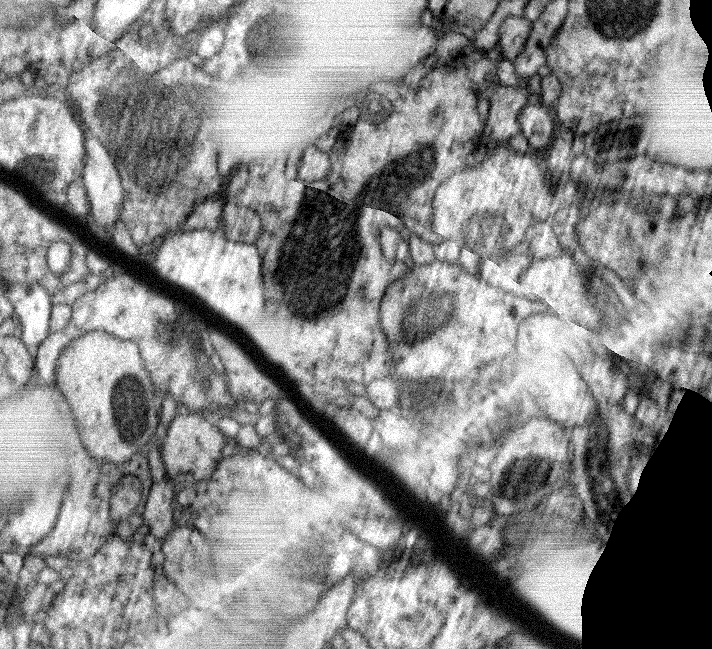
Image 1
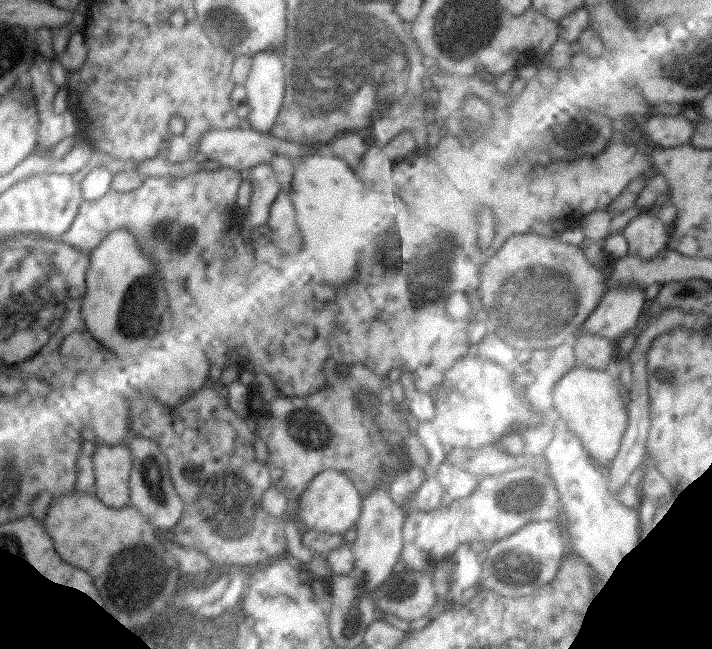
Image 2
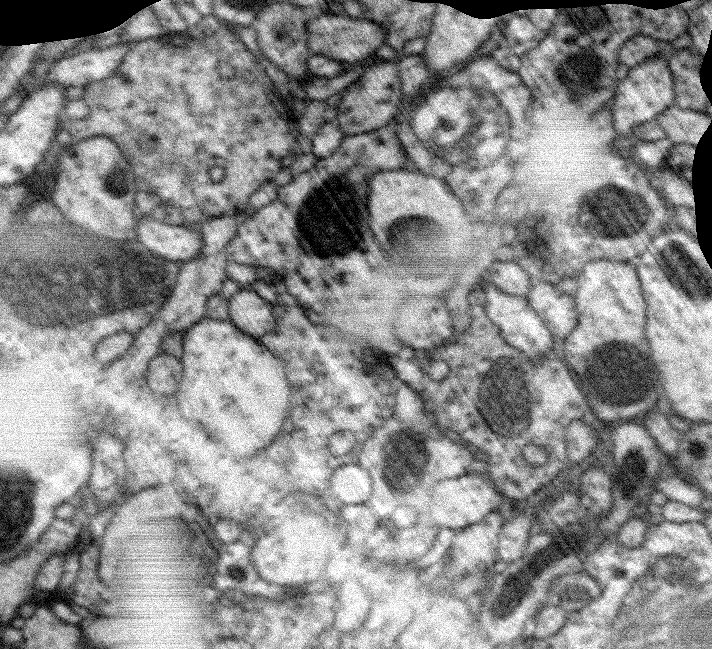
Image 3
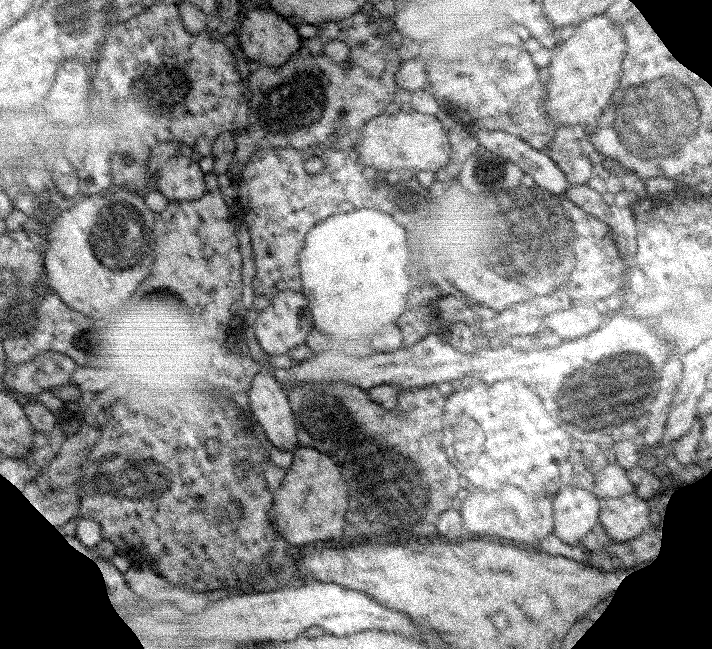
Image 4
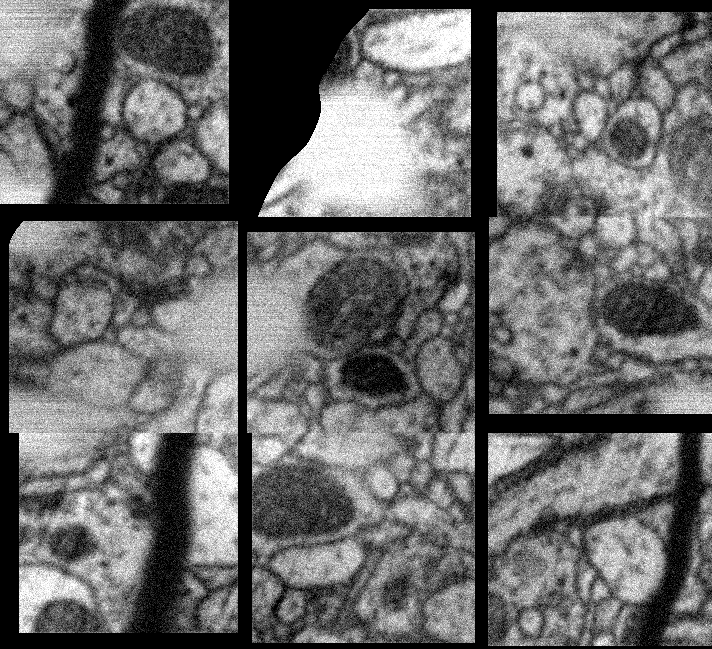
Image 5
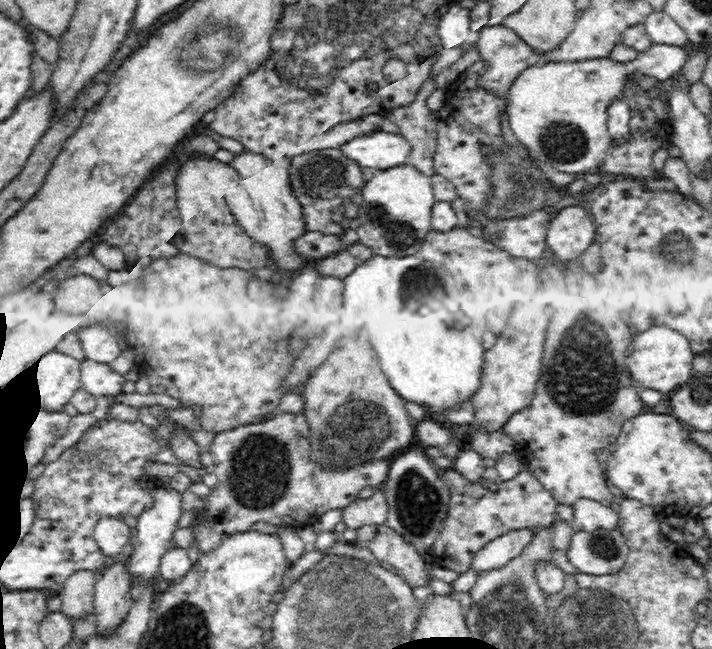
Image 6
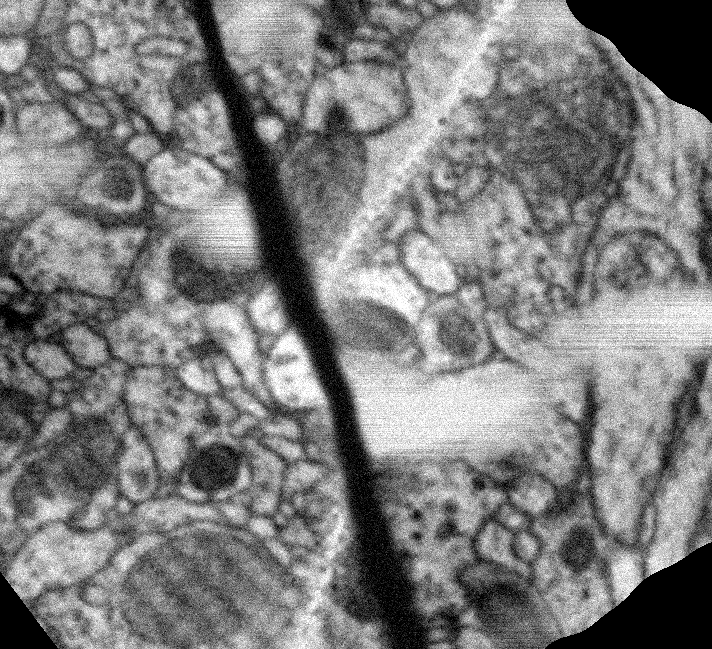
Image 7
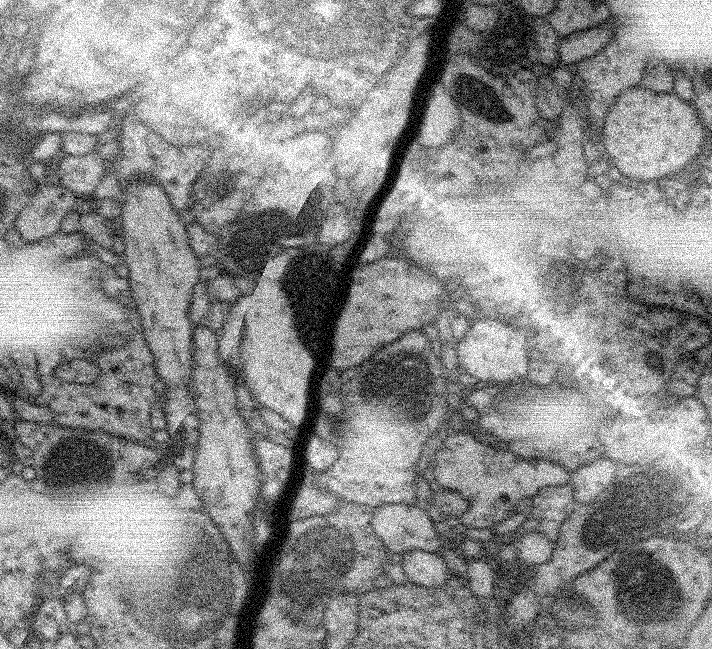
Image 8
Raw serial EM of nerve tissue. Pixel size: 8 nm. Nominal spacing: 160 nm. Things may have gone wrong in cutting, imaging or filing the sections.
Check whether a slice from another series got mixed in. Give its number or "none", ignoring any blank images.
none

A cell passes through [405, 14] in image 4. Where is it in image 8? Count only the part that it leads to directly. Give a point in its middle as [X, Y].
[403, 528]

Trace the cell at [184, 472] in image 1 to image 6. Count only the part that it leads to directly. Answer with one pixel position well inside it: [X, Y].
[572, 231]

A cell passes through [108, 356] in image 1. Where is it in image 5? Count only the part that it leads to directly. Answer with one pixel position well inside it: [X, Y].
[37, 621]

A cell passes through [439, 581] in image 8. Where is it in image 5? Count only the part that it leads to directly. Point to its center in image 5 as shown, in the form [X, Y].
[630, 137]

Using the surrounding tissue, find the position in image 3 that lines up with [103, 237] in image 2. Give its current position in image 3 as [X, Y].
[362, 168]

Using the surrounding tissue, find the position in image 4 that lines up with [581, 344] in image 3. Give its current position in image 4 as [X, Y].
[80, 57]

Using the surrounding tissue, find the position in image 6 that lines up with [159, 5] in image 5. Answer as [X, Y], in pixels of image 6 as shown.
[555, 345]

